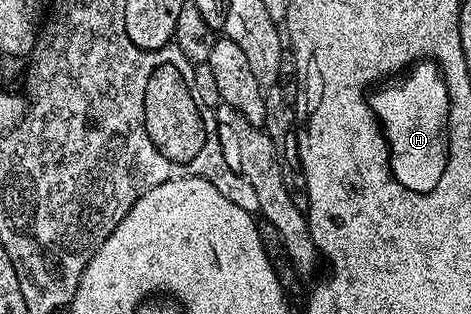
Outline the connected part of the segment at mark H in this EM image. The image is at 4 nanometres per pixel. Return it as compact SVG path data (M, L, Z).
M430 61L418 62L408 70L403 76L400 76L397 81L401 85L399 89L391 89L388 85L382 86L377 94L372 94L369 103L373 106L374 115L377 116L377 123L381 127L382 133L385 135L385 142L389 144L389 167L393 174L393 178L402 185L404 189L410 189L416 193L422 194L432 189L437 188L439 179L445 174L445 158L447 156L447 134L449 132L449 92L445 86L445 80L442 77L442 72L437 65Z

